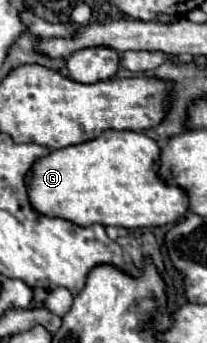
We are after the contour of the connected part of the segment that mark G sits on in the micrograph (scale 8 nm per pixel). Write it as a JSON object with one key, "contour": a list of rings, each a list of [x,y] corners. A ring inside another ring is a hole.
{"contour":[[[108,129],[92,141],[70,145],[38,159],[30,173],[28,195],[32,207],[38,213],[62,217],[82,227],[94,223],[114,225],[124,229],[160,227],[170,223],[174,225],[176,221],[182,221],[184,215],[188,213],[188,193],[180,187],[164,183],[158,177],[158,169],[160,169],[160,147],[154,139],[150,139],[146,133]]]}

